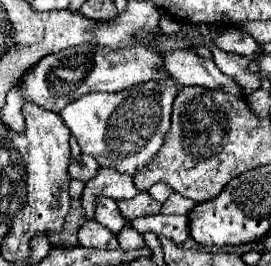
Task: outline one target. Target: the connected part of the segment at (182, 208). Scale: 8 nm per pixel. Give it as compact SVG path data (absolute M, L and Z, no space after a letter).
M174 193L170 199L164 201L162 205L162 215L187 215L196 207L196 203L191 199L184 199L180 193Z

